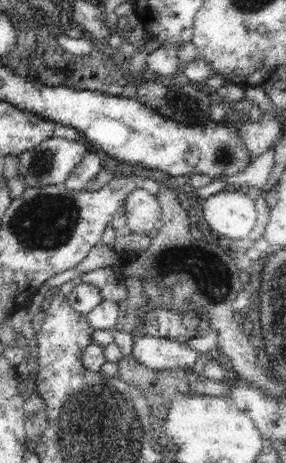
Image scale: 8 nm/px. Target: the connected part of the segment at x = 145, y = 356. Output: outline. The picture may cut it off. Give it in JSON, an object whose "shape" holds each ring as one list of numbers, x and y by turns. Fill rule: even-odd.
{"shape":[[141,335,133,340,132,356,150,370,191,370,201,352,190,346,155,335]]}

